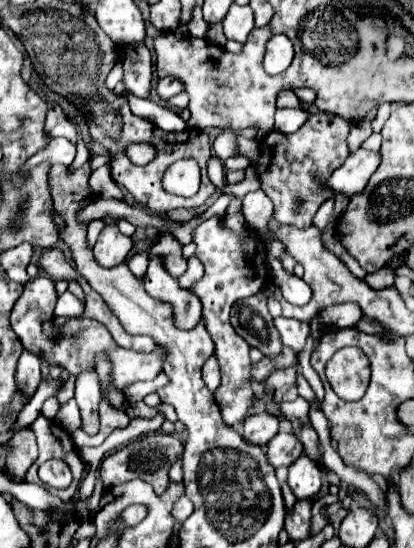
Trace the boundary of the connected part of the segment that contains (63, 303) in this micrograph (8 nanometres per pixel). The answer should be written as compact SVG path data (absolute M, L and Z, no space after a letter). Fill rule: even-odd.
M66 291L64 295L58 297L56 307L54 307L54 317L62 317L62 315L80 315L84 311L82 303L70 293Z

